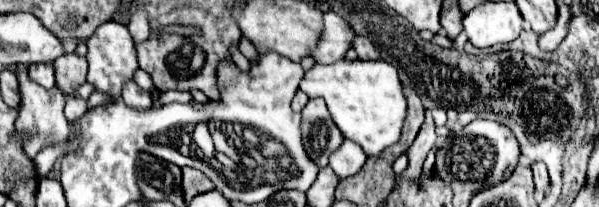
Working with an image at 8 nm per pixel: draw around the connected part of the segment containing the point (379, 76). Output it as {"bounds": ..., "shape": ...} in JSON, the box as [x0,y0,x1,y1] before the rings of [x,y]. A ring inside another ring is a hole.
{"bounds":[299,58,407,156],"shape":[[[347,58],[327,64],[327,66],[315,64],[311,70],[305,72],[305,80],[301,82],[299,88],[309,98],[323,98],[335,126],[343,132],[345,138],[351,138],[353,142],[357,142],[367,156],[377,156],[383,148],[387,148],[399,140],[407,102],[401,92],[401,82],[399,82],[397,70],[391,64],[387,64],[383,60],[347,60]]]}

